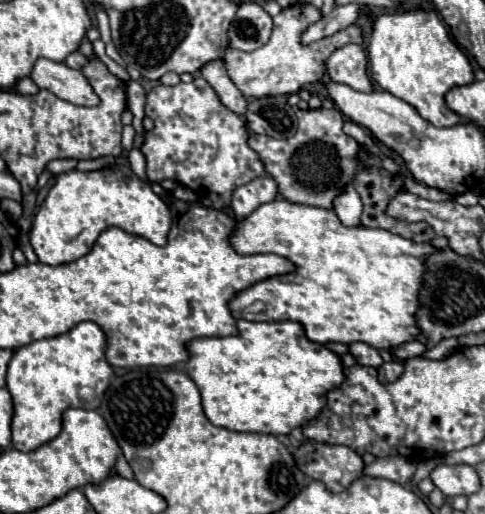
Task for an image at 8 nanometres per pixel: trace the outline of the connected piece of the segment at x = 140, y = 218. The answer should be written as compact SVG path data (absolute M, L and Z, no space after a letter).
M127 164L95 172L69 170L61 172L49 188L33 218L29 240L39 262L57 266L73 262L89 252L97 236L109 226L117 226L129 234L143 236L157 246L165 246L167 232L173 223L171 217L168 205L151 190L151 184L141 180Z

